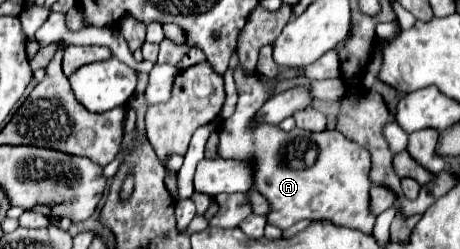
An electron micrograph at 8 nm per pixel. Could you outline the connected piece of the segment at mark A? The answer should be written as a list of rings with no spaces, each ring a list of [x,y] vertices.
[[[236,52],[230,58],[229,68],[234,69],[240,97],[234,115],[222,121],[218,129],[218,155],[224,159],[256,159],[254,189],[272,203],[272,211],[266,217],[268,223],[288,229],[302,219],[330,219],[336,225],[372,233],[376,217],[370,211],[372,183],[368,149],[354,143],[352,139],[346,139],[346,135],[340,131],[326,129],[322,133],[308,133],[302,129],[292,129],[290,133],[284,133],[272,125],[248,129],[250,119],[268,99],[268,87],[262,85],[256,75],[242,73]]]

